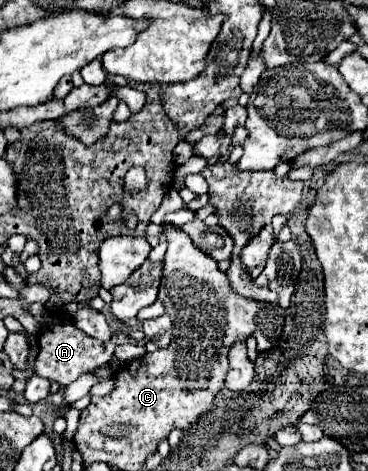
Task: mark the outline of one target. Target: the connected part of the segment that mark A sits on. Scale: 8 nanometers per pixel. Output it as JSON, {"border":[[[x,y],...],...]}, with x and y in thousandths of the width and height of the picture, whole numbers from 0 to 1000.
{"border":[[[171,652],[133,665],[133,677],[111,694],[101,724],[106,724],[106,754],[95,766],[101,796],[128,800],[139,809],[155,809],[166,822],[198,813],[215,796],[253,788],[274,775],[285,775],[291,766],[302,766],[302,754],[313,741],[307,728],[280,728],[269,720],[253,720],[236,707],[226,707],[215,694],[204,694],[198,677],[177,665]]]}

